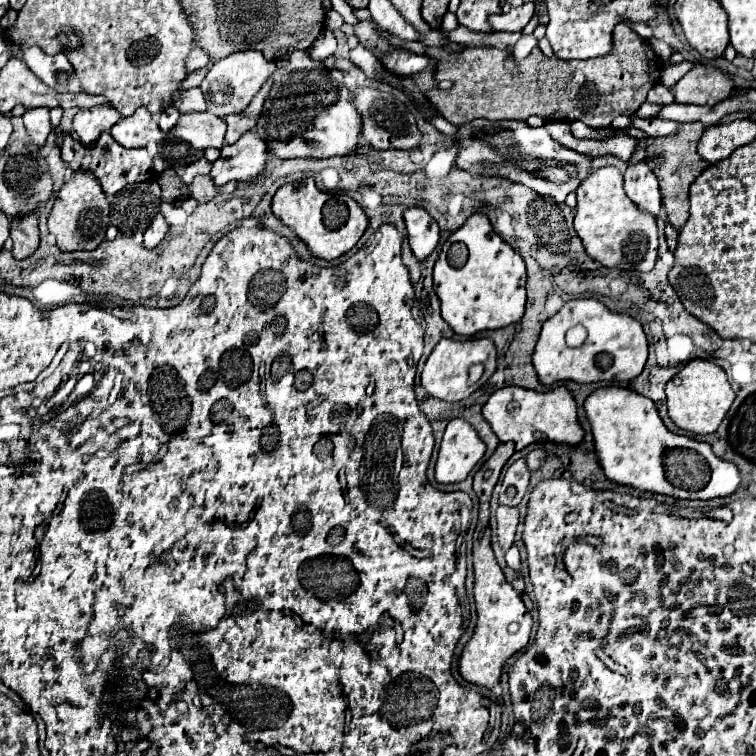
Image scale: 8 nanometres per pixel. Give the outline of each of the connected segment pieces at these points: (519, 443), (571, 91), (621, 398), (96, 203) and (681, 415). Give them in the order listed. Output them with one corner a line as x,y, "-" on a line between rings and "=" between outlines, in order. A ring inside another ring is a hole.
504,386
490,394
488,402
482,408
486,422
492,426
500,442
514,442
516,450
526,448
538,440
552,440
558,444
578,444
584,436
584,430
576,420
576,402
568,388
556,386
550,392
534,392
520,386
=
616,24
612,32
612,50
606,56
600,58
588,58
588,60
560,60
560,58
546,58
542,50
536,46
524,60
518,62
520,74
510,76
504,70
504,58
508,52
502,50
480,50
480,48
466,48
464,50
464,60
452,62
452,60
440,60
438,68
434,72
436,80
452,80
454,86
450,90
440,90
440,88
430,88
426,92
428,100
436,104
436,110
450,122
450,124
464,124
474,118
486,118
486,120
504,120
504,118
514,118
514,120
526,120
528,116
540,116
544,120
582,120
590,116
600,116
600,114
636,114
640,104
646,100
648,90
660,82
660,60
650,48
650,44
640,38
636,32
632,32
624,24
=
616,386
598,388
586,398
584,410
592,428
594,452
610,482
624,484
642,492
700,500
728,496
742,482
738,468
732,462
720,460
706,442
672,434
664,426
654,402
638,392
-
698,458
702,458
706,464
700,464
-
702,466
708,466
708,478
706,468
702,470
=
66,168
66,180
62,188
56,192
54,206
48,214
48,230
56,238
56,246
64,252
94,250
106,236
108,212
108,200
104,190
96,182
96,176
92,176
92,172
86,172
84,168
=
694,358
690,360
668,384
666,384
666,402
668,402
668,416
672,422
694,434
712,434
718,430
720,422
724,420
728,408
732,406
734,400
734,390
726,378
726,372
708,362

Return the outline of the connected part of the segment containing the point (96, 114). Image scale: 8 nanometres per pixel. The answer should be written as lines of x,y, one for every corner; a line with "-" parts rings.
100,104
92,106
90,110
80,110
74,116
72,128
78,134
80,142
90,146
102,132
108,132
116,120
120,120
120,112
112,108
112,104

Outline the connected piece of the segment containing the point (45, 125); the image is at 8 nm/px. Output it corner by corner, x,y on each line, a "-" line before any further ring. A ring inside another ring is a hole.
32,108
32,110
26,110
22,116
24,126
28,130
28,136
36,146
42,146
52,130
48,112
50,112
48,108

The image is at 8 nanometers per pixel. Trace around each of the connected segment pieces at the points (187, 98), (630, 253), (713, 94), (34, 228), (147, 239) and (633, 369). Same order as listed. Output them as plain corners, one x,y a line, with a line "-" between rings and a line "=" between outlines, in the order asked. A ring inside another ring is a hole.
190,88
190,90
180,92
180,96
176,96
172,106
176,106
180,112
200,112
202,102
204,102
202,92
198,88
=
614,166
598,168
588,176
576,190
578,206
574,228
588,252
588,256
606,268
620,270
642,270
654,268
658,254
658,228
656,218
640,210
632,200
628,200
622,188
622,174
=
696,64
688,74
684,74
670,92
674,94
674,102
678,104
718,104
726,100
734,90
734,82
712,66
=
28,212
26,216
16,216
12,218
12,228
10,228
10,238
12,238
12,254
16,258
26,258
28,254
38,248
40,242
40,232
38,232
38,222
36,214
=
156,214
152,224
144,232
144,246
146,248
156,248
160,244
160,240
168,234
168,230
170,230
170,224
166,222
164,214
=
580,298
566,302
560,312
556,312
542,324
542,332
532,354
532,362
542,384
554,384
558,380
574,380
580,384
600,380
628,382
644,370
646,358
648,340
642,330
642,324
626,314
608,310
596,298
-
576,324
582,324
586,328
588,338
580,348
568,348
564,336
568,328

